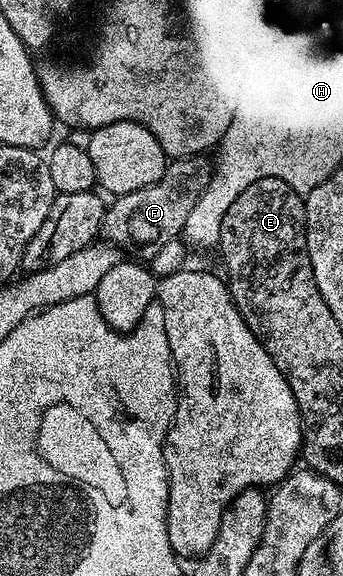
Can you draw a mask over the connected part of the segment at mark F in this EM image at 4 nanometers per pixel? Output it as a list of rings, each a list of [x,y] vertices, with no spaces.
[[[173,161],[154,184],[119,195],[113,201],[116,203],[105,209],[99,237],[124,252],[135,246],[156,248],[165,242],[177,241],[183,235],[186,218],[194,212],[194,206],[206,185],[206,173],[196,162],[199,161]]]

